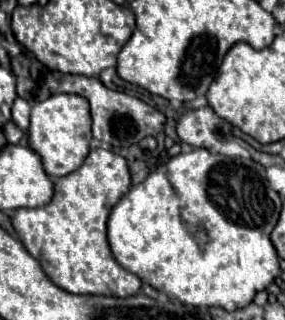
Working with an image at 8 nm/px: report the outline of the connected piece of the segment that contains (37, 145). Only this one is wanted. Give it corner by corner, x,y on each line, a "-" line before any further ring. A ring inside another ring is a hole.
53,95
31,109
29,147
41,157
43,169
49,177
63,177
81,167
91,143
91,115
87,101
79,95

